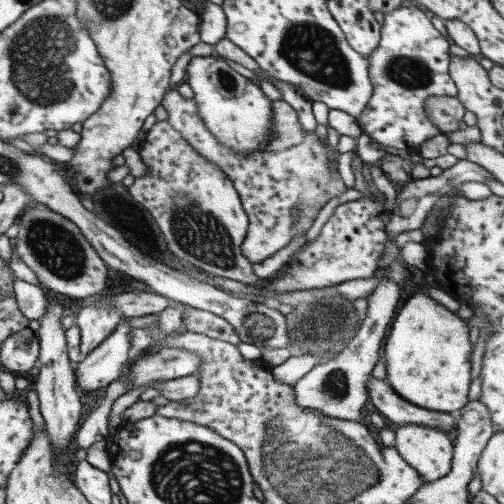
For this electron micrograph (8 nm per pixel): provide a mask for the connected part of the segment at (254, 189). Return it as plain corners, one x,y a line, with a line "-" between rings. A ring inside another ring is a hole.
174,86
165,92
161,105
168,114
168,122
180,131
188,144
204,158
217,164
233,180
249,218
246,238
241,244
242,255
252,264
274,256
284,246
288,246
294,236
305,234
326,202
346,192
346,184
338,169
330,170
328,167
330,160
327,154
332,152
332,148
328,143
320,142
316,131
303,129
296,110
285,100
272,101
271,129
275,137
253,153
237,153
218,141
202,122
194,101
185,98
-
295,208
299,210
297,219
292,218

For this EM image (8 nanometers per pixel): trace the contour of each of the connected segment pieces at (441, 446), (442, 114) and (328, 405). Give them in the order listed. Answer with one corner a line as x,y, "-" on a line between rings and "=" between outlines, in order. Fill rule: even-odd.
403,425
395,431
395,450
420,474
425,485
451,472
453,445
448,436
436,427
=
429,96
425,100
425,113
441,133
460,128
466,108
457,96
=
381,278
377,288
367,298
367,312
358,332
345,344
345,347
325,363
317,364
293,385
295,403
308,409
318,409
325,416
356,422
362,414
362,406
368,402
367,384
372,370
380,358
380,346
390,330
396,306
400,300
400,285

